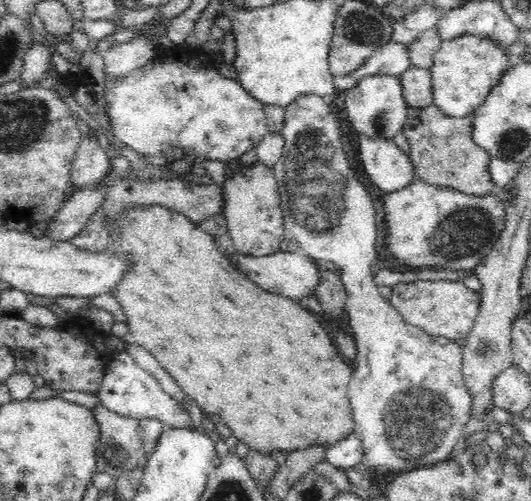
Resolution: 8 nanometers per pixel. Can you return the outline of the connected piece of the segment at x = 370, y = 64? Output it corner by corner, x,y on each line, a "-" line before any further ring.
391,41
380,46
369,58
365,58
363,64
353,72
333,76
333,84
335,90
347,92
364,81
364,78
374,76
400,78
400,75
409,68
411,63
407,57
407,47

